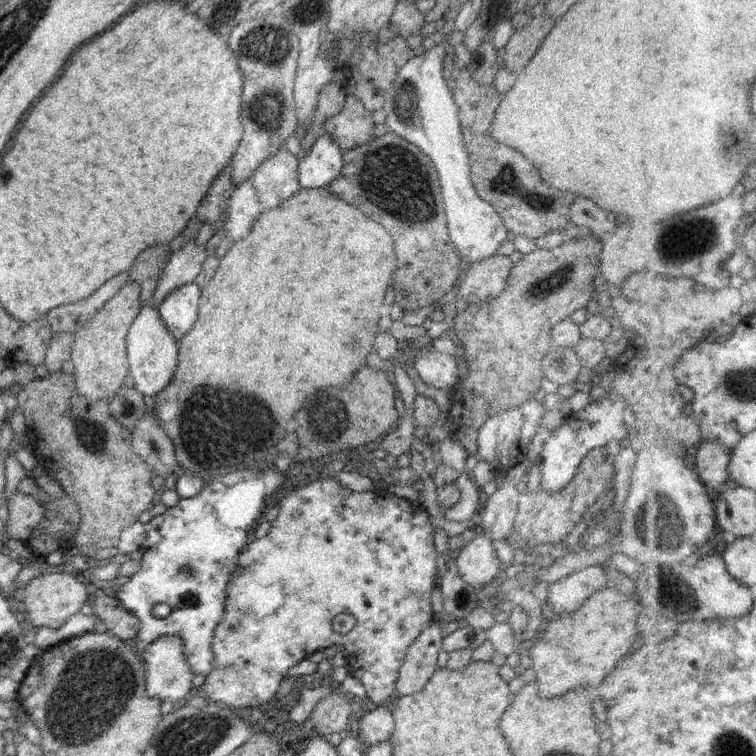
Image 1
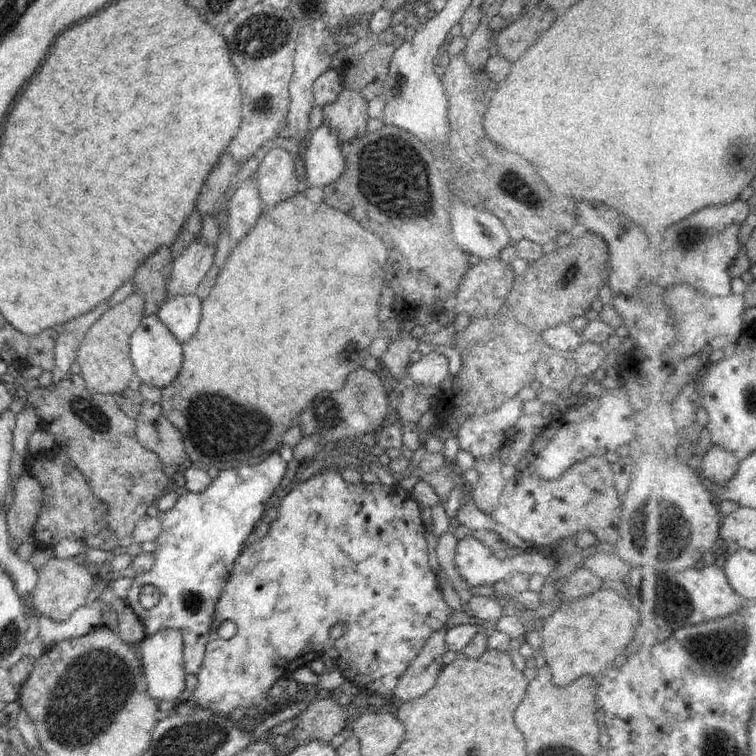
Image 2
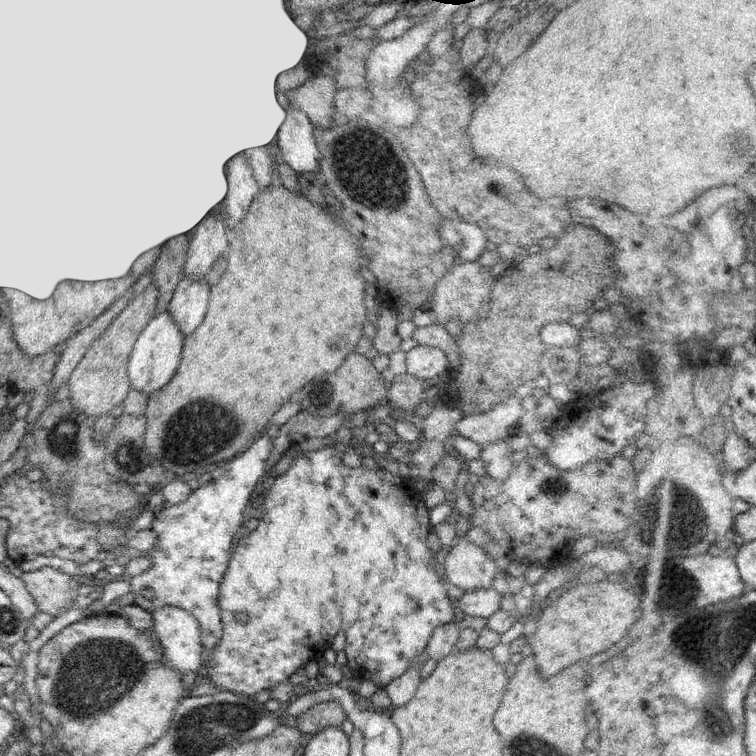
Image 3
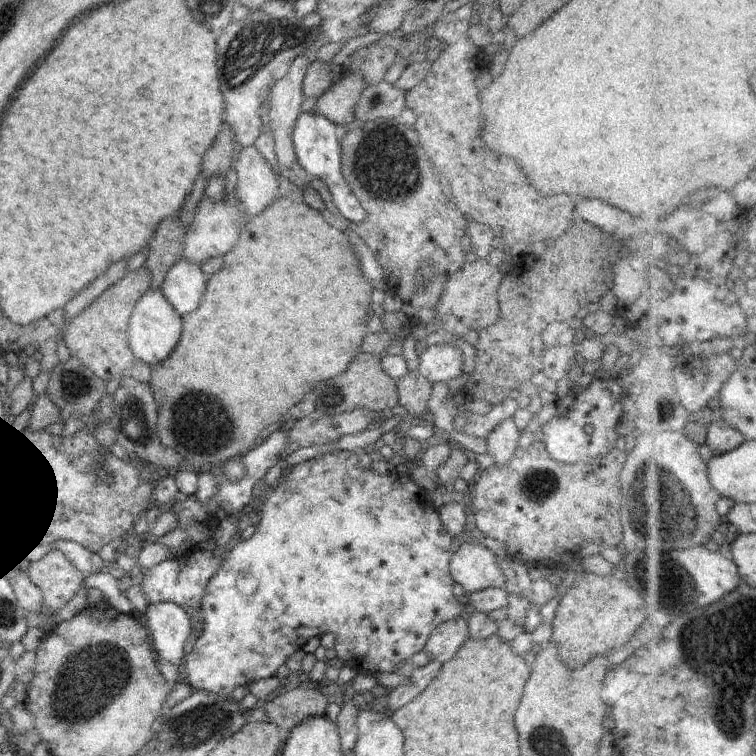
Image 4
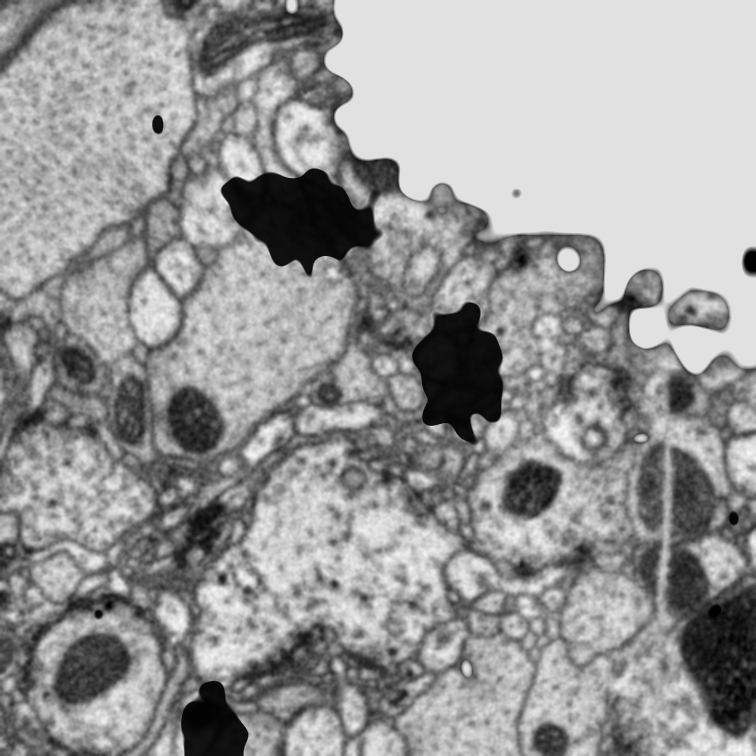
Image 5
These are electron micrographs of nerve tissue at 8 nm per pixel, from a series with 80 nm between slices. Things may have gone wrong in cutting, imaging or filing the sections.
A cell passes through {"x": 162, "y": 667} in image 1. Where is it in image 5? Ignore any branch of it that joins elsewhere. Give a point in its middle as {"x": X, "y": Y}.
{"x": 170, "y": 611}

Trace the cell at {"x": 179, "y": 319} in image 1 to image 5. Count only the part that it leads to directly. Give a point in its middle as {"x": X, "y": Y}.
{"x": 178, "y": 267}

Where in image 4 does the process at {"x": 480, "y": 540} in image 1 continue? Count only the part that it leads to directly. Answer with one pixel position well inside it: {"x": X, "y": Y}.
{"x": 474, "y": 568}

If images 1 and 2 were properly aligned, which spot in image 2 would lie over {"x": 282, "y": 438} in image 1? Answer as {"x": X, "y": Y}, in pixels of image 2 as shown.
{"x": 285, "y": 437}

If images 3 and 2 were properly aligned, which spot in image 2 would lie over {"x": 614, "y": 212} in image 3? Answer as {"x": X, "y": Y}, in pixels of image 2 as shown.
{"x": 616, "y": 218}

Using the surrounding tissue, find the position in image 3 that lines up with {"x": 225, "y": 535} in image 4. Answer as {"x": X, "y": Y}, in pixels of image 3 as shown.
{"x": 224, "y": 537}

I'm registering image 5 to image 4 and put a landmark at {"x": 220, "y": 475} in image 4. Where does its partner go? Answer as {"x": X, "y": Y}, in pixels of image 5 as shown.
{"x": 216, "y": 471}

